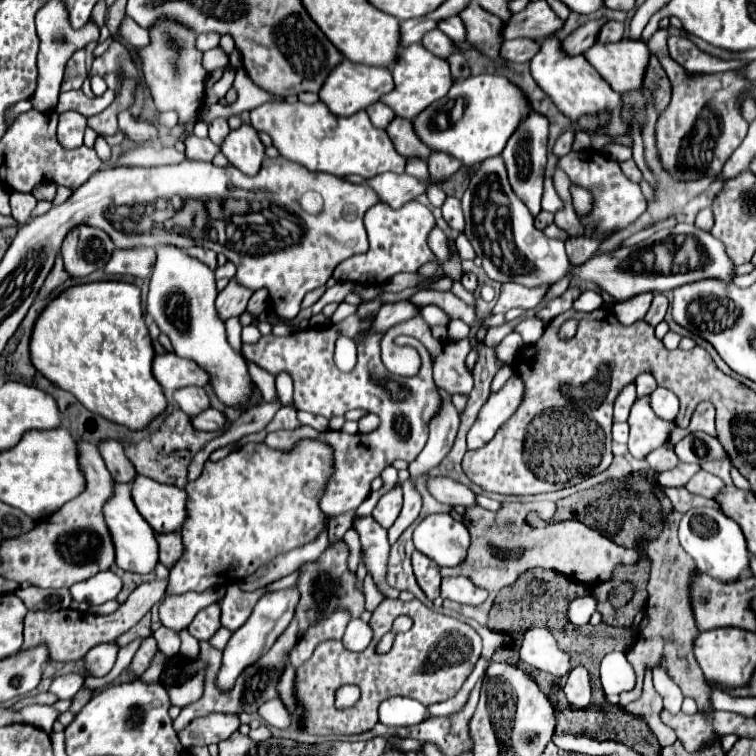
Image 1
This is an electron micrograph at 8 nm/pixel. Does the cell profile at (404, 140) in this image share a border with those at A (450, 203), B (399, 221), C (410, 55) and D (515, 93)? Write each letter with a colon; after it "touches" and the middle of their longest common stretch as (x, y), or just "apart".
A: apart
B: apart
C: touches (402, 118)
D: touches (418, 137)

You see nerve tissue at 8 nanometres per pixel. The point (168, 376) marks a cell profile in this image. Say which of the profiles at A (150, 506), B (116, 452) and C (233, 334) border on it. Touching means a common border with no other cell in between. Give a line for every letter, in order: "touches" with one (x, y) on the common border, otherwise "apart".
A: apart
B: apart
C: apart

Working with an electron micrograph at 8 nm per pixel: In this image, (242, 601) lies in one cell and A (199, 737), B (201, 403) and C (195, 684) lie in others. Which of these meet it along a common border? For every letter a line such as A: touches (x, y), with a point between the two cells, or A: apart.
A: apart
B: apart
C: apart

